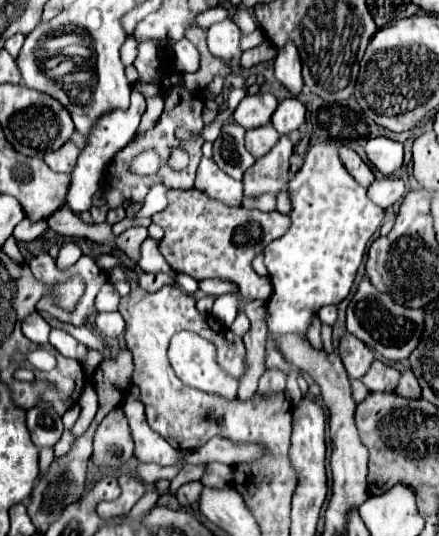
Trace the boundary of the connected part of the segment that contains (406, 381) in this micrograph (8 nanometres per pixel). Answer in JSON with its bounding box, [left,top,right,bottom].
[396,370,420,400]

